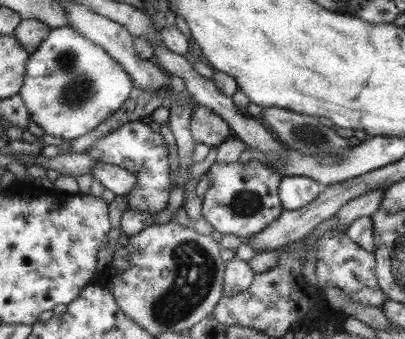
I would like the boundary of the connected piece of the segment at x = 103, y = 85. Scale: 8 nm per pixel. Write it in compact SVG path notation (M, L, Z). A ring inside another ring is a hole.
M71 27L54 28L48 32L37 50L30 55L26 68L24 87L20 95L32 112L34 126L40 126L45 134L64 138L65 142L79 139L99 126L112 112L119 110L121 103L131 94L133 84L128 73L118 61L113 60L105 49L93 44Z

